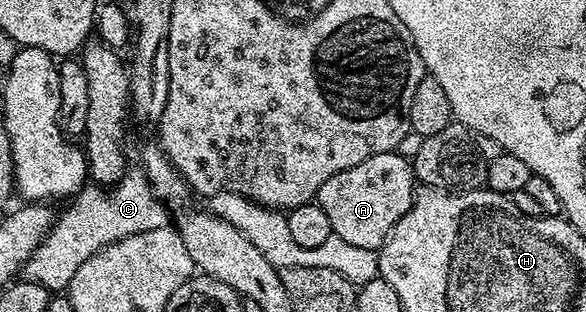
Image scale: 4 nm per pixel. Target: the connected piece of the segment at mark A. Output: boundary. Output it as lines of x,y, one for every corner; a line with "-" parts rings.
395,151
374,154
366,158
366,162
358,162
358,166
350,166
350,170
342,170
326,178
315,203
326,210
333,236
354,246
362,246
362,250
376,252
388,241
396,223
408,213
417,191
418,181
412,173
411,159

